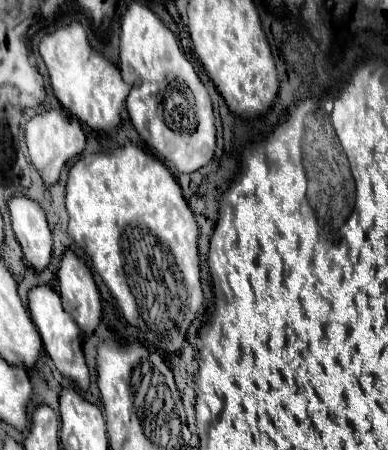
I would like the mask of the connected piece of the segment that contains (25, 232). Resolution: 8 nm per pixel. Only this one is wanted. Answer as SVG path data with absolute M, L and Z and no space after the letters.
M20 195L8 201L8 209L12 215L12 229L26 261L34 271L46 269L52 253L52 233L42 207L36 201Z

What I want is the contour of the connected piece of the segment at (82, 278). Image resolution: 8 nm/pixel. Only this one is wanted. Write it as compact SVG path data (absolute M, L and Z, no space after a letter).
M66 249L62 255L58 285L64 311L76 321L84 335L94 333L102 315L100 293L88 265L78 259L70 249Z

